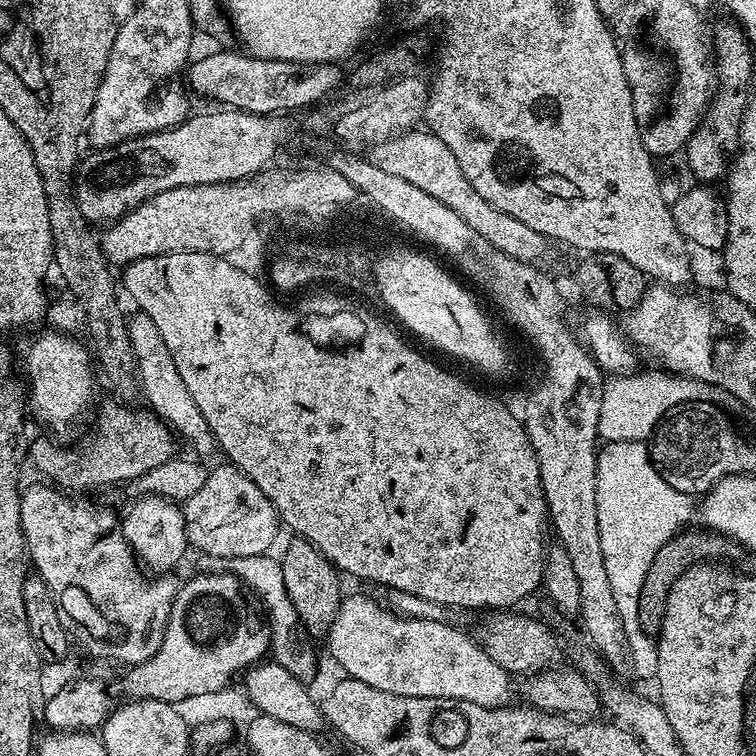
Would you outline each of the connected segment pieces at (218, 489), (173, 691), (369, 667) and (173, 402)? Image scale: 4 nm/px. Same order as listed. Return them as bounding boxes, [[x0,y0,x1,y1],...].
[[183,464,280,560],[120,570,270,704],[326,594,513,708],[128,312,218,458]]

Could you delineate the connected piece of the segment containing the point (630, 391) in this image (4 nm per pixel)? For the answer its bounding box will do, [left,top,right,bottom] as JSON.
[598,371,737,442]

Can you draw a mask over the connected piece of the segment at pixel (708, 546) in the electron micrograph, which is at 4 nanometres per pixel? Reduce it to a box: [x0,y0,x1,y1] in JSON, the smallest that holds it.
[638,529,744,637]

